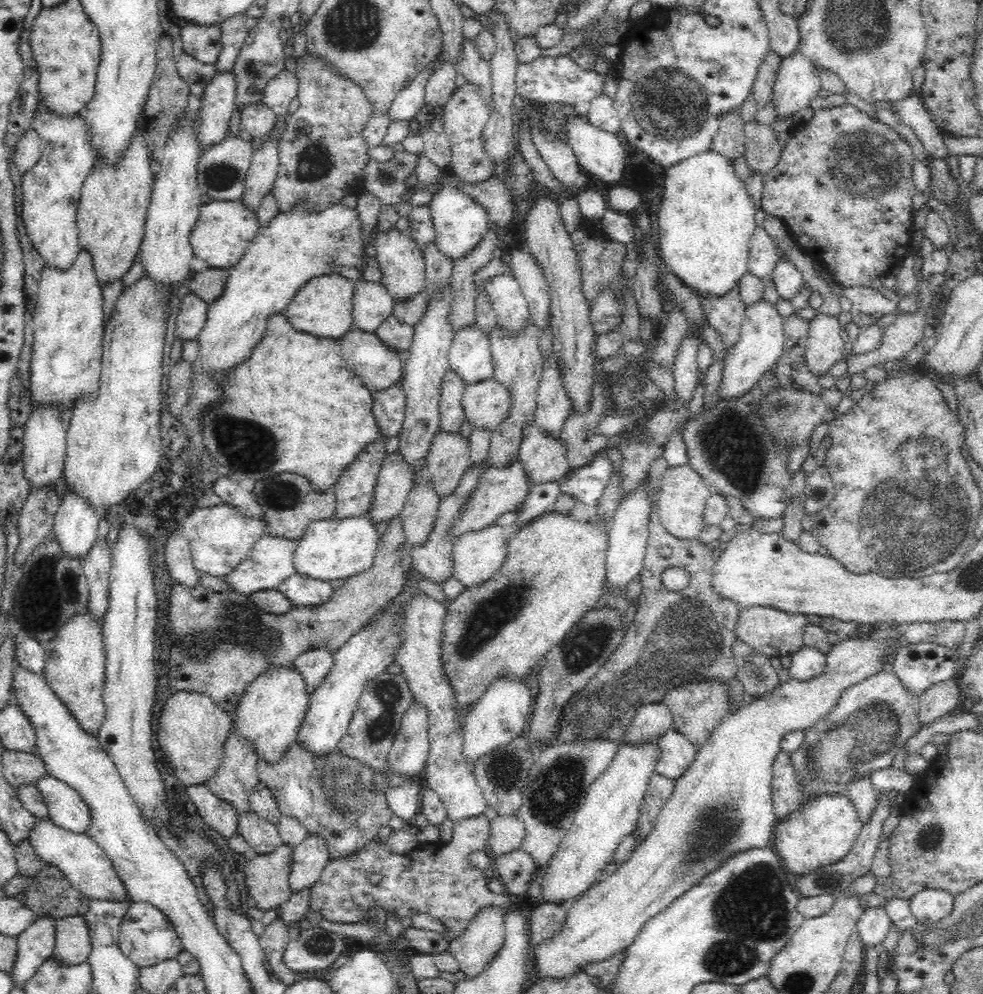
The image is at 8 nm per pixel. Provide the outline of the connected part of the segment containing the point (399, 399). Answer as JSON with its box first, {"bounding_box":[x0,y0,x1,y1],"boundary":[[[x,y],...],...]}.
{"bounding_box":[371,374,406,438],"boundary":[[[403,374],[398,382],[380,391],[371,391],[374,396],[372,412],[380,432],[392,438],[401,428],[406,415],[406,393],[403,387]]]}

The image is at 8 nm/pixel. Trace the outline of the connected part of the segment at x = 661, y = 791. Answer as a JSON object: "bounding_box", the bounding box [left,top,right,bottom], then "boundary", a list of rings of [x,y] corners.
{"bounding_box":[633,773,676,839],"boundary":[[[655,773],[652,776],[640,808],[637,828],[633,830],[637,839],[647,836],[652,830],[660,810],[666,804],[668,797],[673,794],[674,788],[676,788],[676,781],[672,781],[672,779],[662,776],[662,774]]]}

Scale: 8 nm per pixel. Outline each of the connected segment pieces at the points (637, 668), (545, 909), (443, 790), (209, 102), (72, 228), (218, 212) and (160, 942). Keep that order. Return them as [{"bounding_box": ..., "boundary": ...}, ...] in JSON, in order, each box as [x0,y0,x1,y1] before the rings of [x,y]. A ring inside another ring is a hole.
[{"bounding_box":[547,503,740,746],"boundary":[[[657,503],[653,504],[651,508],[651,515],[649,516],[648,523],[649,537],[648,544],[645,553],[645,558],[643,562],[643,567],[640,571],[640,580],[642,584],[642,590],[640,596],[637,598],[640,600],[638,604],[638,612],[631,622],[630,626],[627,628],[624,640],[619,644],[617,651],[608,659],[608,662],[599,668],[599,671],[586,683],[584,688],[580,688],[574,696],[564,704],[562,708],[562,714],[560,714],[560,722],[558,722],[558,732],[554,736],[555,740],[547,743],[547,746],[553,744],[572,744],[572,742],[578,742],[578,740],[594,740],[596,737],[602,737],[604,740],[610,740],[611,742],[622,743],[624,740],[624,735],[626,729],[630,726],[632,718],[634,718],[635,712],[640,708],[640,706],[650,703],[655,703],[662,701],[664,695],[671,691],[677,686],[682,686],[685,684],[693,683],[694,681],[720,681],[720,683],[729,683],[731,679],[737,676],[737,666],[732,654],[732,646],[734,641],[737,639],[735,628],[736,620],[740,614],[739,607],[734,601],[722,597],[720,594],[716,594],[716,591],[712,589],[712,572],[713,566],[716,558],[714,558],[713,552],[715,552],[716,544],[708,544],[700,541],[699,538],[696,539],[679,539],[672,536],[659,521],[658,507]],[[678,565],[685,568],[690,573],[690,584],[680,592],[670,592],[670,590],[664,587],[662,581],[660,581],[660,574],[668,568],[668,566]]]},{"bounding_box":[527,902,572,947],"boundary":[[[572,902],[539,903],[531,907],[527,916],[529,939],[532,947],[547,943],[565,923],[565,916]]]},{"bounding_box":[395,593,488,824],"boundary":[[[420,593],[403,608],[403,641],[395,654],[395,663],[402,668],[401,675],[406,679],[413,698],[419,700],[428,711],[429,756],[422,771],[424,786],[436,791],[446,808],[446,813],[454,824],[459,821],[481,816],[488,804],[484,793],[476,781],[475,764],[462,753],[463,726],[458,721],[455,706],[456,693],[444,670],[441,659],[443,622],[447,608],[428,595]]]},{"bounding_box":[197,70,238,148],"boundary":[[[233,70],[216,72],[206,86],[197,120],[197,139],[206,148],[229,135],[228,122],[235,109],[236,88],[238,82]]]},{"bounding_box":[21,103,95,271],"boundary":[[[39,103],[31,127],[42,141],[42,152],[40,160],[23,173],[21,215],[31,240],[31,250],[38,252],[45,264],[66,271],[74,263],[80,248],[77,208],[82,185],[94,162],[95,149],[90,144],[86,119],[81,113],[62,116]]]},{"bounding_box":[191,200,260,270],"boundary":[[[210,200],[202,203],[198,220],[191,232],[193,254],[197,259],[205,260],[210,267],[228,270],[242,260],[242,255],[246,252],[250,241],[256,236],[260,226],[256,211],[244,204],[243,200]]]},{"bounding_box":[119,902,183,967],"boundary":[[[132,902],[122,919],[119,947],[140,967],[152,966],[162,960],[174,958],[183,950],[182,943],[168,917],[165,917],[160,909],[141,902]]]}]

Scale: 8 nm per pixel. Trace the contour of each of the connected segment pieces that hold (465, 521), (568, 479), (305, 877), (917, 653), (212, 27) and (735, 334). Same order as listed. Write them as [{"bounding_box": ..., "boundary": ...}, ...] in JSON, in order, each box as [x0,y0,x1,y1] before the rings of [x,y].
[{"bounding_box":[451,458,531,539],"boundary":[[[516,458],[510,464],[506,464],[506,466],[488,467],[481,474],[478,486],[471,494],[463,511],[454,521],[453,527],[451,528],[451,536],[457,539],[458,536],[470,532],[470,530],[482,530],[482,528],[486,528],[486,526],[494,523],[505,512],[510,512],[515,509],[518,510],[530,492],[531,486],[528,473],[525,471],[524,465],[519,458]]]},{"bounding_box":[559,453,612,507],"boundary":[[[601,453],[583,467],[569,471],[559,482],[560,490],[595,507],[608,486],[612,472],[612,461],[607,454]]]},{"bounding_box":[289,833,330,893],"boundary":[[[309,833],[293,850],[289,876],[292,893],[310,889],[330,859],[326,840],[319,834]]]},{"bounding_box":[892,642,960,695],"boundary":[[[906,642],[899,648],[892,669],[908,690],[921,695],[930,684],[959,675],[960,659],[957,650],[958,646],[942,646],[935,642],[918,642],[918,644]]]},{"bounding_box":[181,22,222,64],"boundary":[[[184,22],[181,25],[183,50],[204,64],[215,64],[222,50],[219,23],[196,24]]]},{"bounding_box":[701,284,746,346],"boundary":[[[740,284],[723,296],[705,295],[701,298],[702,309],[709,326],[717,330],[725,346],[734,346],[741,338],[742,321],[746,305],[740,299]]]}]

